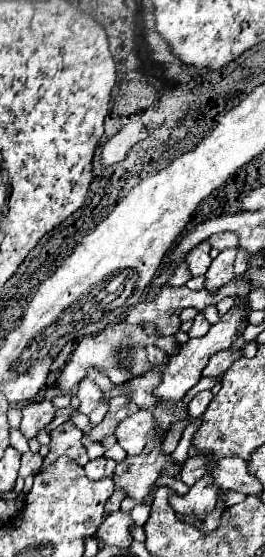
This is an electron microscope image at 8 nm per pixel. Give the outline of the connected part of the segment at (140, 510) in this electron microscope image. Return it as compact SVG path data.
M138 503L132 511L130 511L130 517L132 517L132 521L136 523L136 525L144 525L146 523L146 519L148 519L148 513L150 513L150 505L148 503Z

